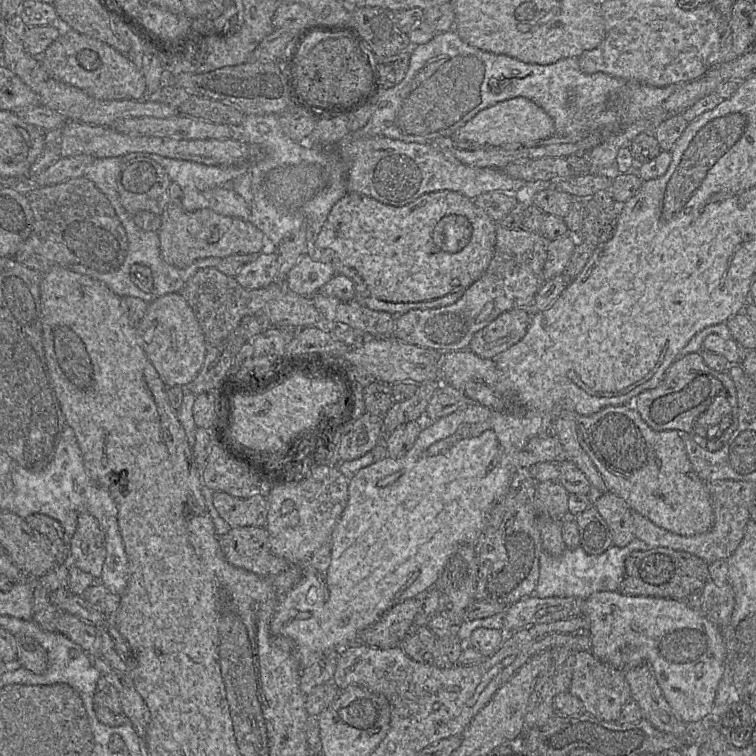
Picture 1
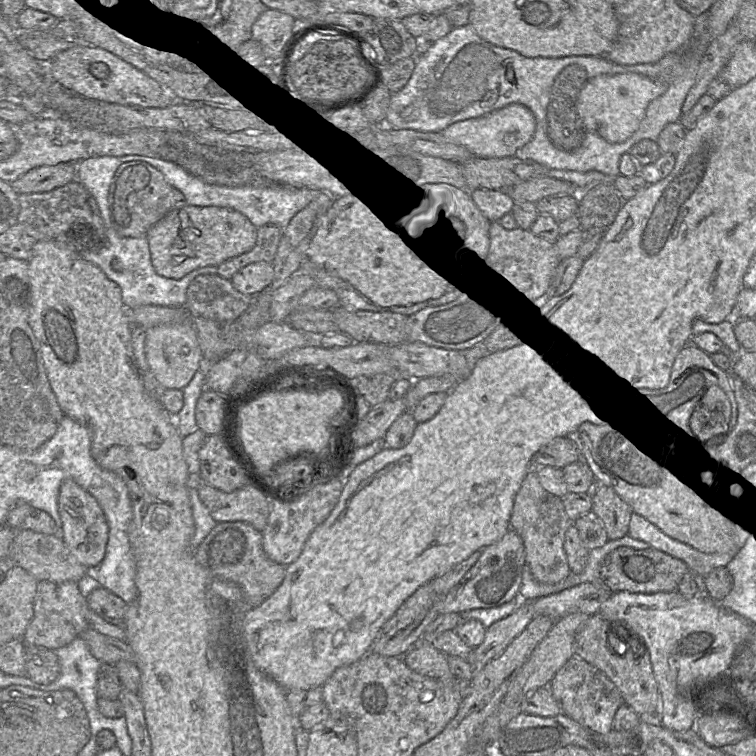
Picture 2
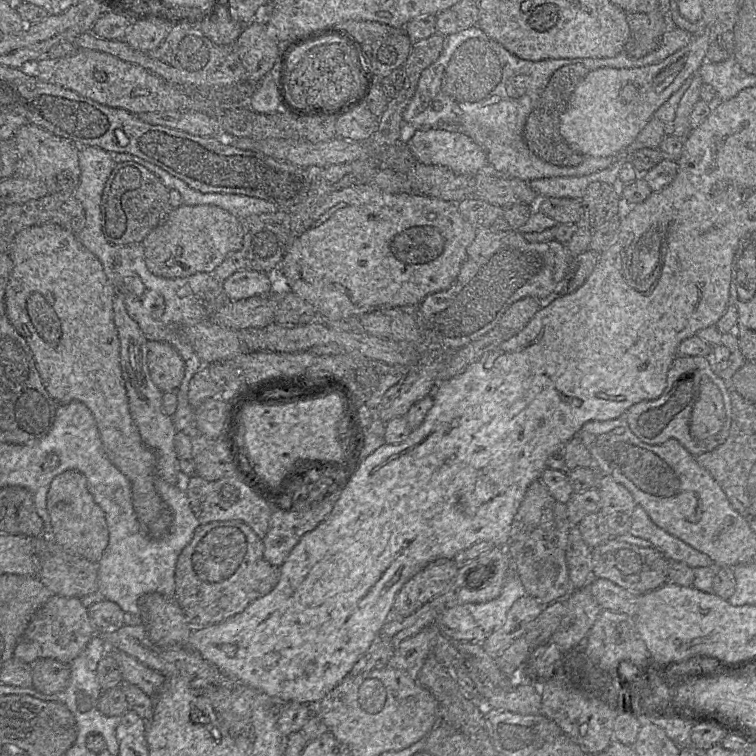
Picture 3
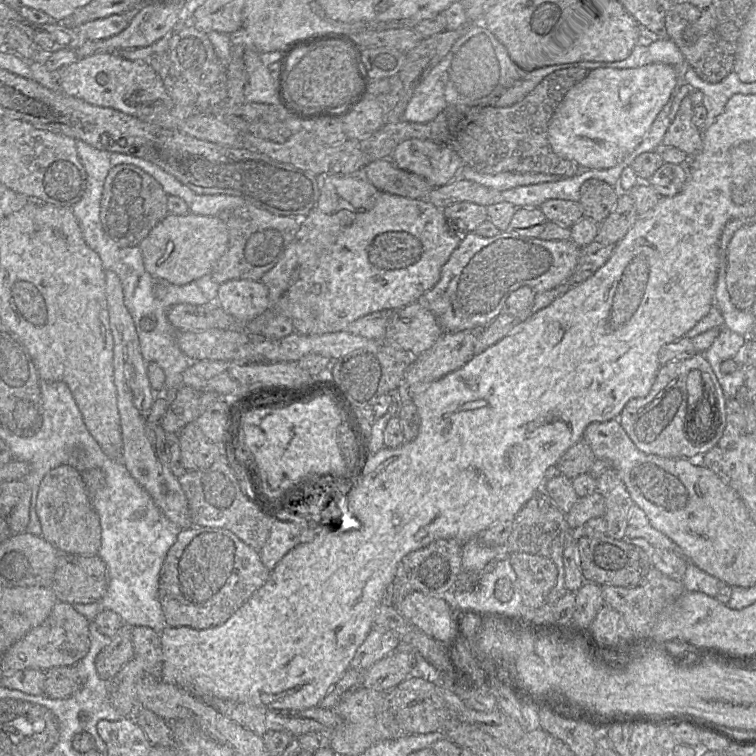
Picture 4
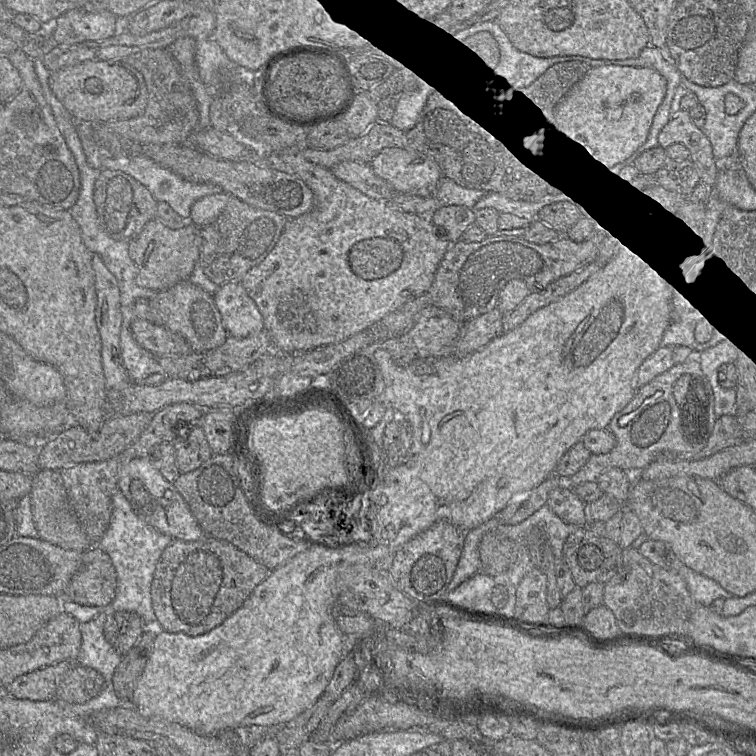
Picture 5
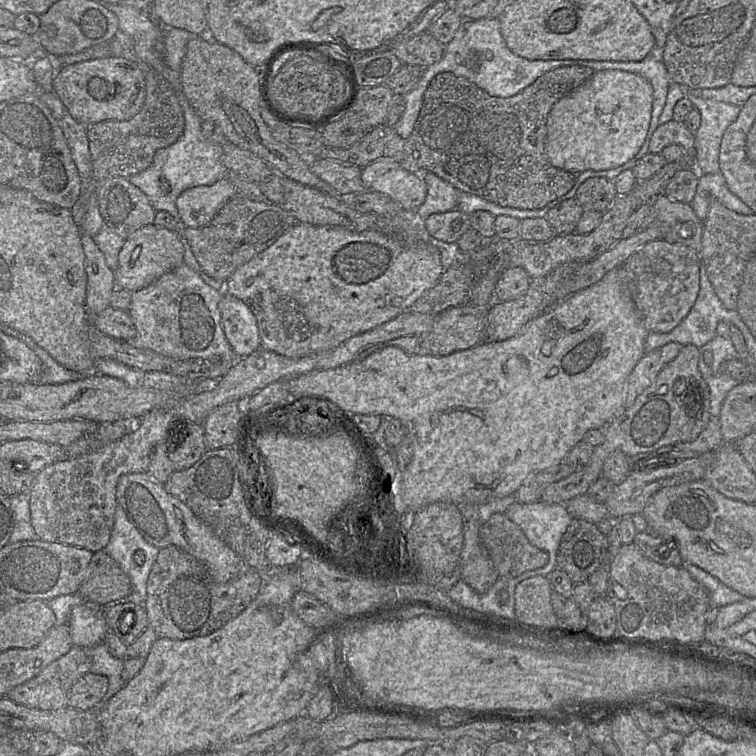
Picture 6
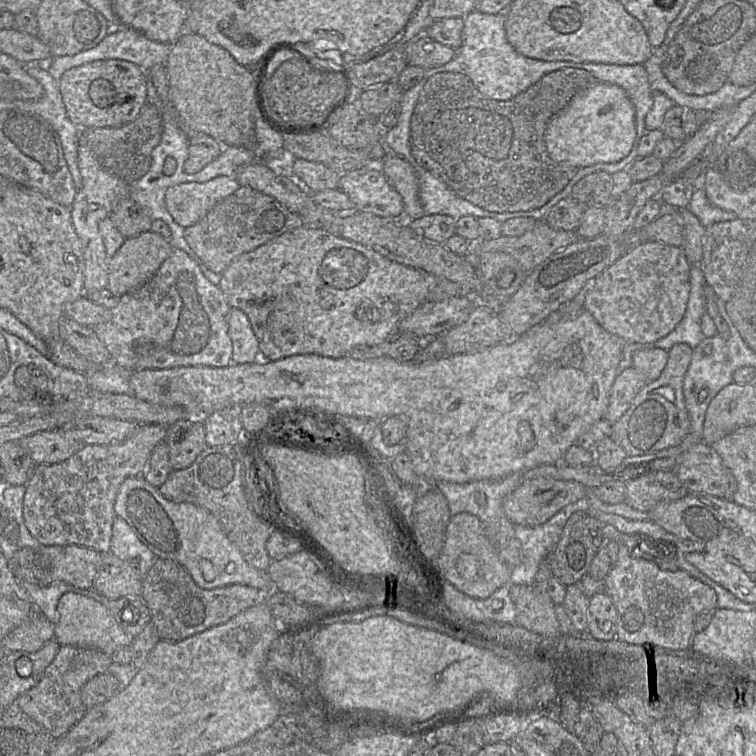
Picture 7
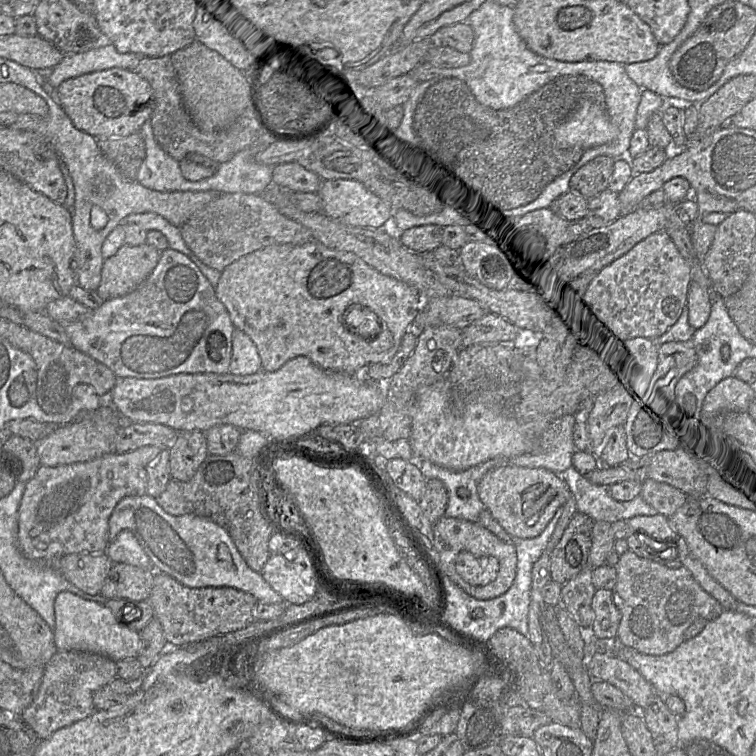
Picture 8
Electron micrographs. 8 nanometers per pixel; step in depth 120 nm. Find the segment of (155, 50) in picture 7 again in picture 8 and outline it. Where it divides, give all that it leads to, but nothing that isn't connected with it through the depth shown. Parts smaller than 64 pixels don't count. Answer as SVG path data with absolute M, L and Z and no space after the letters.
M103 42L85 52L63 55L48 82L56 89L64 80L94 71L114 67L133 70L144 57L136 53L120 53L113 44Z

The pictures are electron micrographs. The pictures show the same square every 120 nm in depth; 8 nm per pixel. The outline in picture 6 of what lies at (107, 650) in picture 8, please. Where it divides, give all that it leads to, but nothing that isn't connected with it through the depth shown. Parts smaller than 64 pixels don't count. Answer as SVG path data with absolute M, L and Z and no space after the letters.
M86 604L72 608L68 626L73 645L81 648L104 642L109 631L103 609L93 611Z

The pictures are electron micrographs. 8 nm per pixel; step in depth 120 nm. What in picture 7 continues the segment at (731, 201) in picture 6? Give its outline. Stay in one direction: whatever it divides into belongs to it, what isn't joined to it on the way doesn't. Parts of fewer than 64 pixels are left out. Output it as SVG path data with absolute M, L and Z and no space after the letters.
M704 176L693 181L695 191L688 204L688 209L695 214L703 226L708 227L720 221L734 220L738 216L731 211L723 210L712 204L704 190Z

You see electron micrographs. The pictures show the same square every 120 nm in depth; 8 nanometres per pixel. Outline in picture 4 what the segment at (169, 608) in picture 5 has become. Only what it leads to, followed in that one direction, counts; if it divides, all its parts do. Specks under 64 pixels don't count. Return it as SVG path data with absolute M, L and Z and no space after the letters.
M192 526L183 529L169 549L160 571L158 598L167 626L204 630L224 624L269 579L270 571L256 551L231 531Z

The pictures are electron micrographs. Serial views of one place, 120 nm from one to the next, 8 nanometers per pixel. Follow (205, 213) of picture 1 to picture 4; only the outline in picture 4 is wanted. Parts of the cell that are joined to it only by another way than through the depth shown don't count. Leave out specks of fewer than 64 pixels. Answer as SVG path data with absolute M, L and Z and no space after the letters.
M191 212L186 215L169 213L142 240L139 247L148 273L175 285L184 285L212 272L226 252L228 240L226 222L218 216L201 216Z

